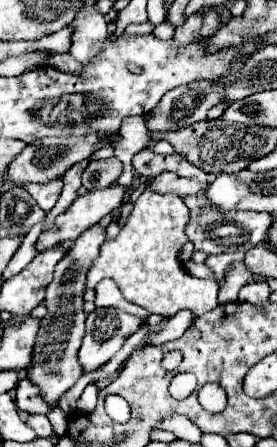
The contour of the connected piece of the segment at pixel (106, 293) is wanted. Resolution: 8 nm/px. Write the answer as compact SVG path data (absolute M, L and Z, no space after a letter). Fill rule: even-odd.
M108 279L108 283L104 281L104 283L100 285L100 291L96 291L94 305L96 305L96 307L118 307L118 309L122 309L122 311L126 311L126 313L134 313L134 315L140 315L140 317L146 315L146 311L142 311L140 307L128 303L128 301L122 297L118 285L116 285L114 281L110 281L110 279Z

